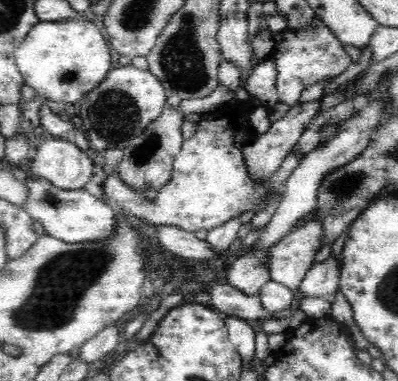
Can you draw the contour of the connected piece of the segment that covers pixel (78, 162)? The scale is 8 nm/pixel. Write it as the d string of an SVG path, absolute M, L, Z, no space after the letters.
M52 137L35 147L25 168L33 177L50 180L67 190L79 190L96 177L91 157L75 143L61 137Z

